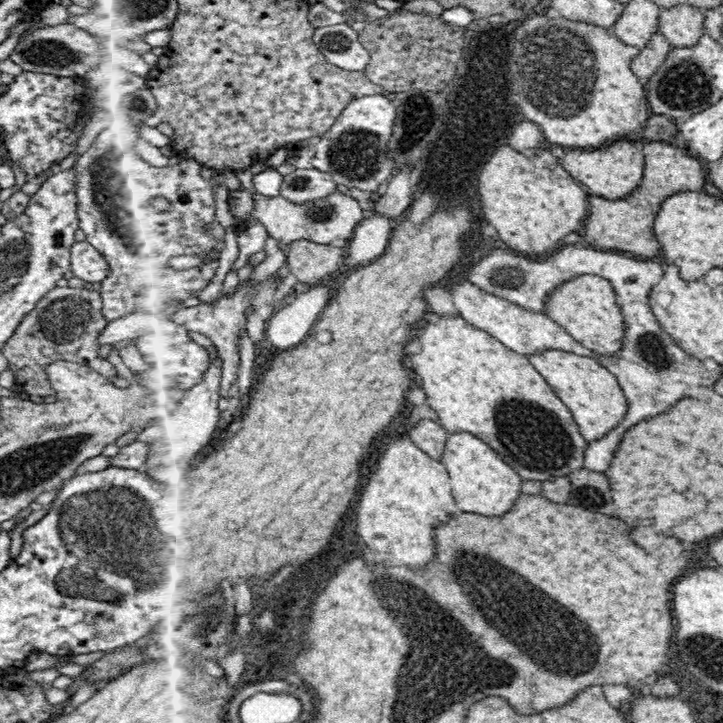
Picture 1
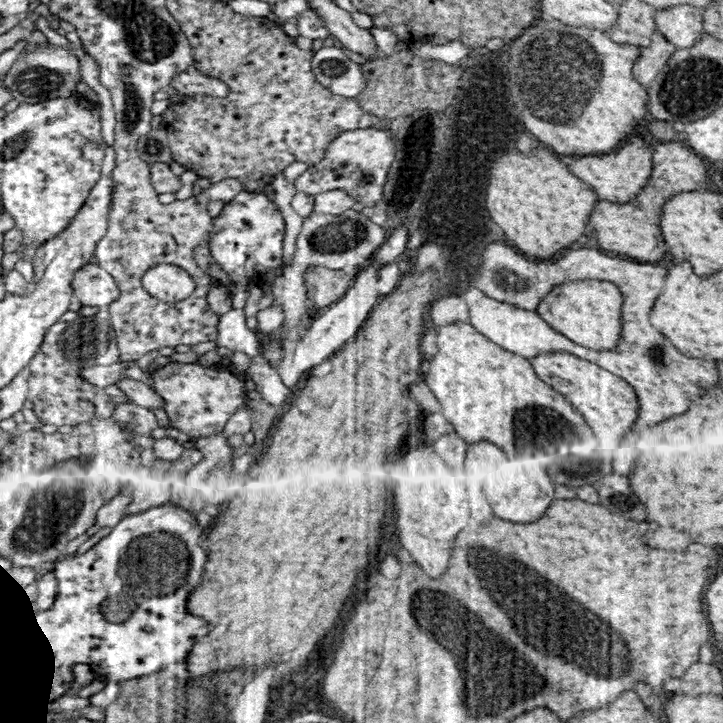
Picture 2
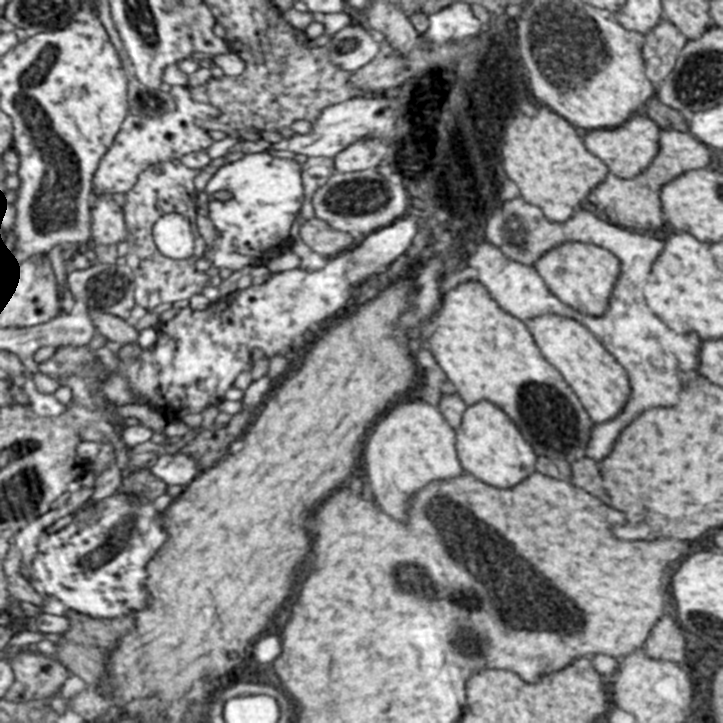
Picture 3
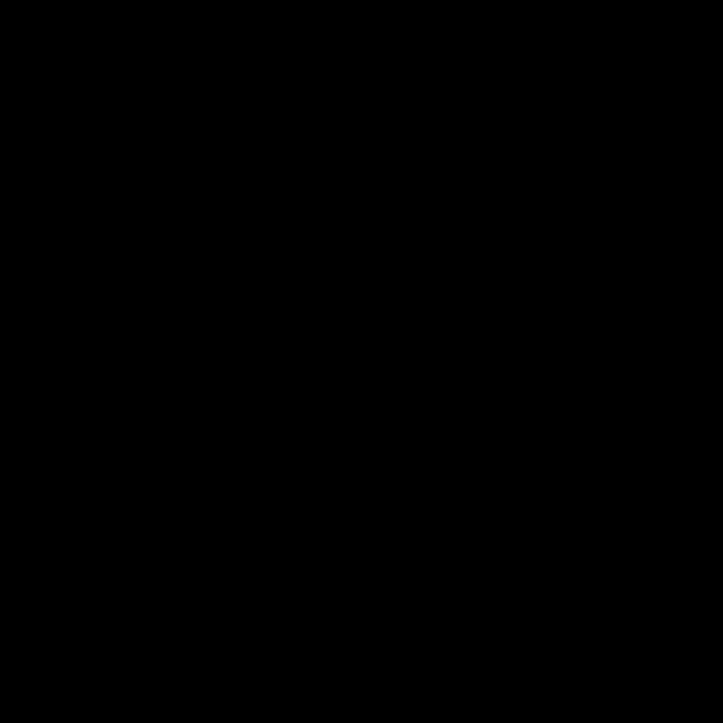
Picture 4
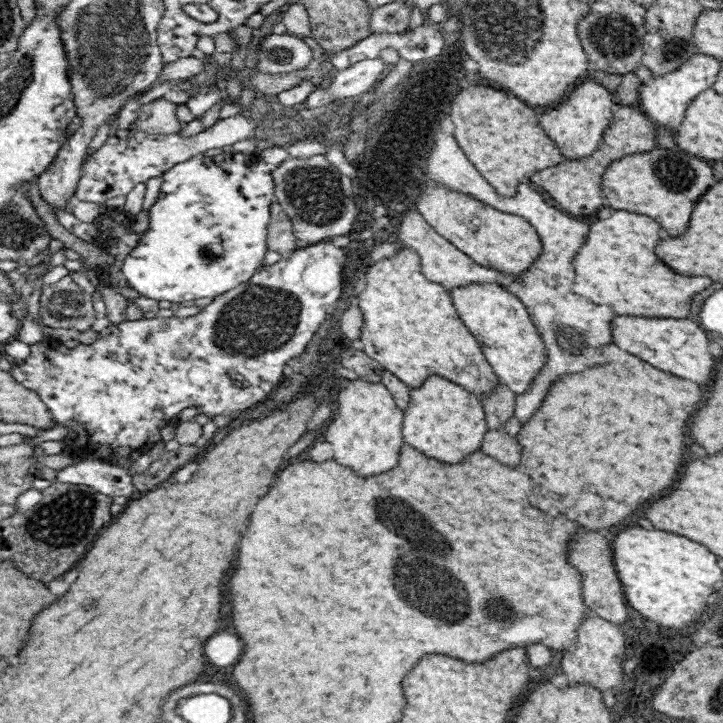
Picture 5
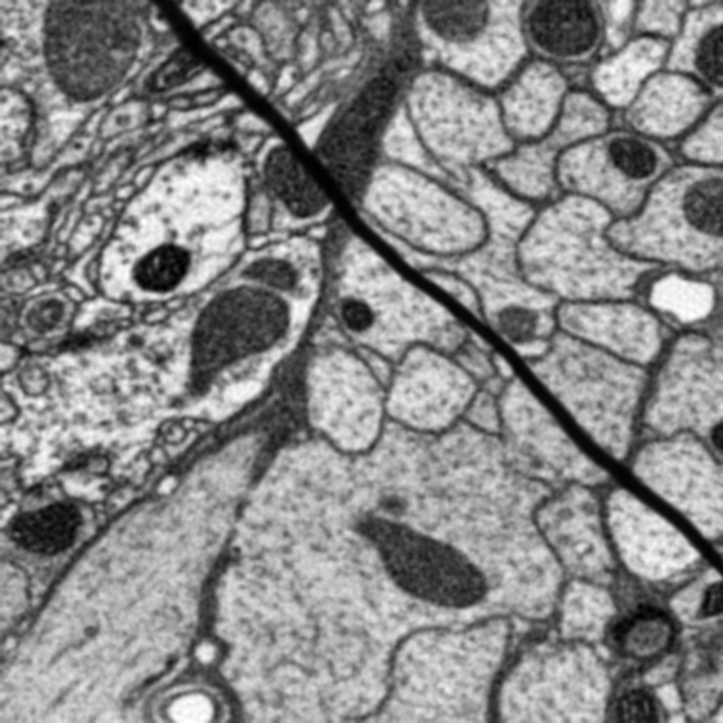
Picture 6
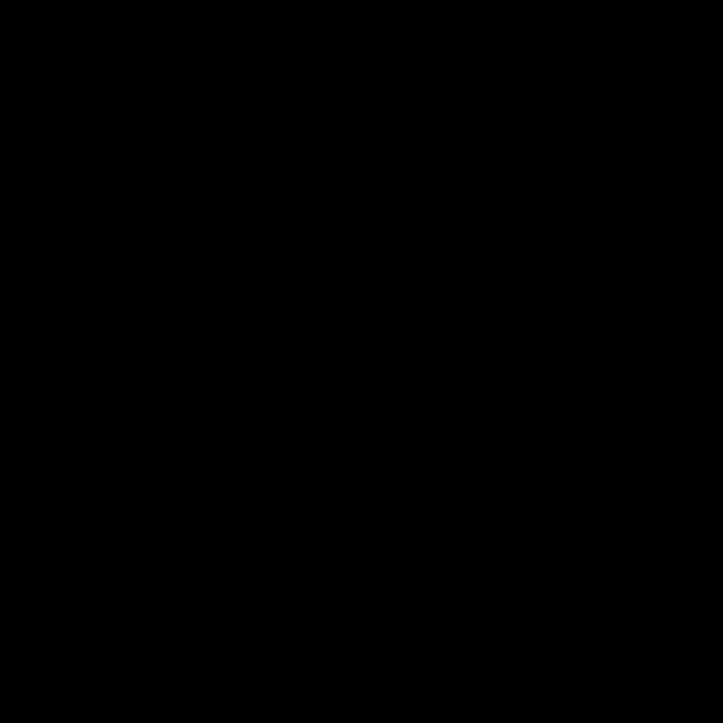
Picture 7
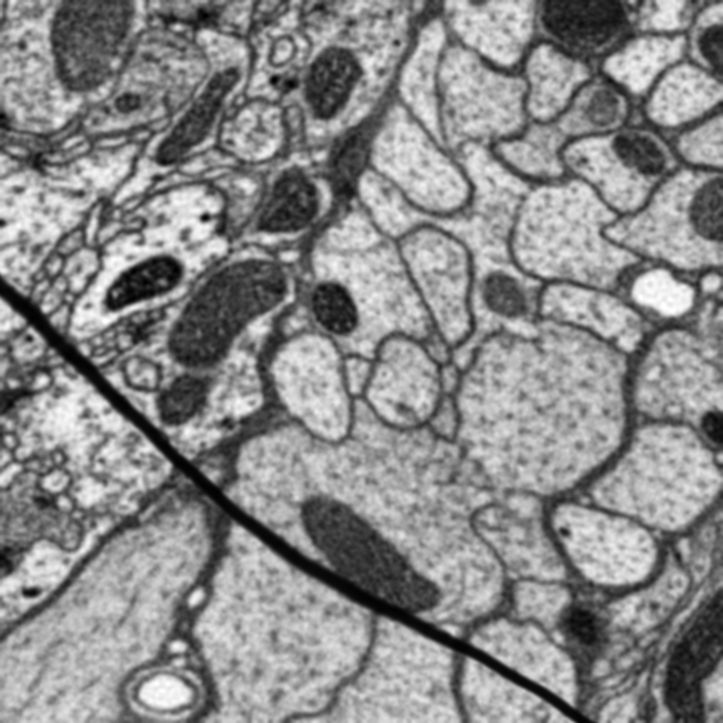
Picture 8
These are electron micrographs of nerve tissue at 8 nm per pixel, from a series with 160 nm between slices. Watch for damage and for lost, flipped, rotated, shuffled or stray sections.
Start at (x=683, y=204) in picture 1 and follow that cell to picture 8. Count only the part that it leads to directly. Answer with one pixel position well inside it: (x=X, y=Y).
(x=625, y=166)

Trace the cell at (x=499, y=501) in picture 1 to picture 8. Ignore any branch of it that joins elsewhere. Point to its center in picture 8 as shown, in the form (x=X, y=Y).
(x=403, y=389)

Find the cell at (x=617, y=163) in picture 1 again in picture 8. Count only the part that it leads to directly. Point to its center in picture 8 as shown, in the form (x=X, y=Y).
(x=551, y=77)

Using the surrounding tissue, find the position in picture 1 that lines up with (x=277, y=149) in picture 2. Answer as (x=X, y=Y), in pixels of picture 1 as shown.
(x=264, y=117)

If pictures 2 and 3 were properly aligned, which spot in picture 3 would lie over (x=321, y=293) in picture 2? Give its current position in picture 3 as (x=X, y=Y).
(x=331, y=255)

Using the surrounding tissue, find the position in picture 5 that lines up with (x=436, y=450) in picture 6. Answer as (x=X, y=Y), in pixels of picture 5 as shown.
(x=439, y=464)

